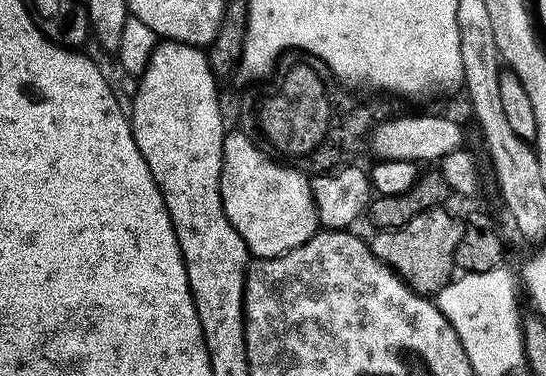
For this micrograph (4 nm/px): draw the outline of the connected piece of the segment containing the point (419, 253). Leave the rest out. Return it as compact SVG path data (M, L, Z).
M437 206L427 210L421 210L410 220L404 221L399 228L389 231L384 240L384 252L382 259L404 283L408 284L416 292L421 294L435 294L450 283L454 271L452 267L458 264L458 249L462 244L462 224L448 212L443 212L443 207Z

